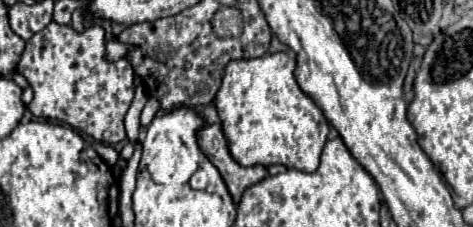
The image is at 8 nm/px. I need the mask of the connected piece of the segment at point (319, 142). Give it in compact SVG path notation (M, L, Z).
M276 52L276 54L264 54L262 58L228 62L214 104L222 122L222 132L228 140L228 150L240 166L282 164L286 168L296 168L304 172L314 172L318 168L320 152L326 144L330 126L322 110L316 106L316 102L300 90L294 78L294 68L296 68L296 56L292 52Z

